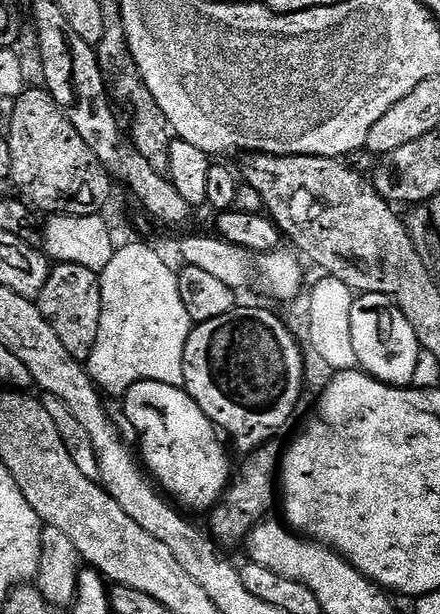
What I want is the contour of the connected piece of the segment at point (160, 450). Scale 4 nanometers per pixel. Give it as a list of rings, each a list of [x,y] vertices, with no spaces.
[[[137,382],[128,388],[124,396],[126,418],[132,429],[138,433],[138,446],[142,449],[142,458],[148,469],[154,473],[153,481],[163,486],[168,493],[174,494],[173,501],[179,507],[187,506],[190,510],[209,511],[222,496],[222,491],[230,485],[232,465],[226,450],[222,447],[223,439],[189,394],[181,386],[160,384],[159,382]]]

